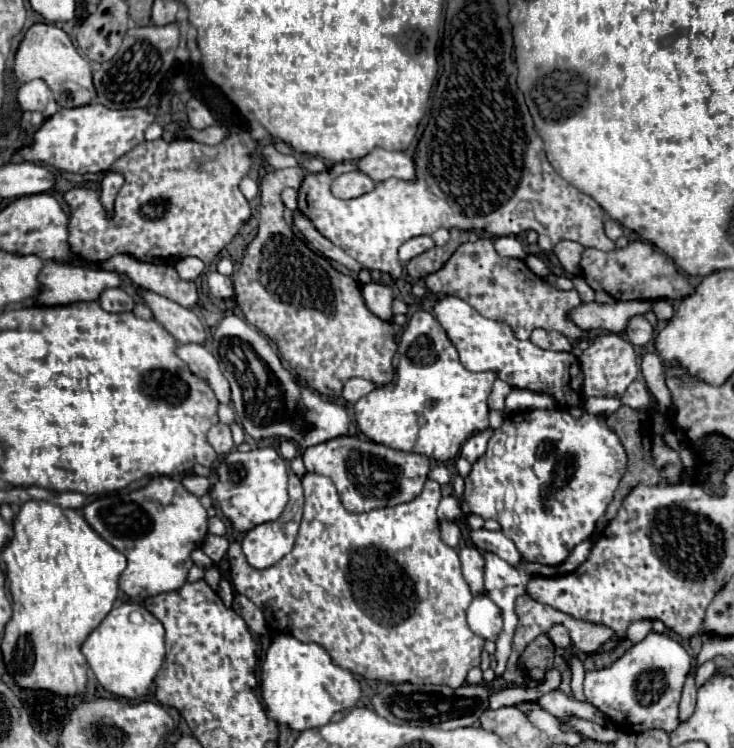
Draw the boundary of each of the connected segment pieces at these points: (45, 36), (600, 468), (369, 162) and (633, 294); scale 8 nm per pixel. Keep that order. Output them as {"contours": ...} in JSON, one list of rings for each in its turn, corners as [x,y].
{"contours":[[[[37,23],[25,33],[25,39],[21,41],[15,55],[15,75],[21,83],[31,79],[43,79],[51,87],[55,101],[65,109],[89,105],[97,97],[89,61],[77,53],[69,35],[55,25]]],[[[563,409],[525,411],[509,415],[505,423],[493,431],[487,443],[487,453],[473,463],[473,469],[465,479],[463,501],[452,495],[443,497],[437,515],[439,519],[449,521],[467,513],[481,515],[483,519],[495,519],[501,525],[501,531],[513,539],[525,561],[555,567],[571,555],[575,545],[591,537],[595,523],[611,503],[625,469],[625,449],[601,417],[585,413],[581,419],[573,419]]],[[[373,149],[367,157],[357,161],[359,171],[369,175],[375,183],[381,183],[389,177],[415,181],[415,161],[403,151],[385,151]]],[[[633,241],[625,249],[613,249],[609,253],[599,249],[585,249],[581,259],[581,273],[595,291],[607,291],[617,301],[657,301],[657,299],[683,299],[693,295],[695,287],[687,275],[681,275],[661,249],[645,241]]]]}

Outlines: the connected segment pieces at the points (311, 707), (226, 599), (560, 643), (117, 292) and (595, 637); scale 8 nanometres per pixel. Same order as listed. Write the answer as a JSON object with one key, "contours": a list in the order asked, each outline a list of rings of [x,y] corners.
{"contours":[[[[289,633],[275,635],[261,671],[261,695],[267,717],[295,731],[327,725],[337,711],[353,709],[361,695],[361,685],[353,673],[331,665],[331,657],[321,645],[301,643]]],[[[221,579],[221,585],[219,585],[218,594],[224,605],[228,608],[232,608],[234,592],[231,583],[228,580]]],[[[555,625],[555,627],[551,627],[551,629],[547,631],[547,637],[555,643],[555,647],[561,647],[561,649],[569,647],[569,643],[571,643],[571,639],[569,639],[569,631],[567,631],[567,627],[563,627],[563,625]]],[[[105,289],[99,297],[99,303],[105,311],[111,311],[111,313],[123,313],[123,311],[133,311],[135,307],[135,301],[133,297],[125,291],[125,289]]],[[[573,619],[573,643],[579,653],[593,653],[597,647],[601,647],[613,631],[603,625],[593,625],[585,621]]]]}

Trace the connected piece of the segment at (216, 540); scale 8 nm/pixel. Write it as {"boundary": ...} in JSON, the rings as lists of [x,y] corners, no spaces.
{"boundary":[[[207,535],[205,543],[203,543],[203,551],[205,551],[213,561],[217,559],[217,563],[225,557],[227,547],[229,547],[229,541],[227,541],[225,537],[215,537],[215,535]]]}

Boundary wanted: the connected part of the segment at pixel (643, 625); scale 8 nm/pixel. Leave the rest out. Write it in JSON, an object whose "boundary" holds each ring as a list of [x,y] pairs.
{"boundary":[[[637,621],[637,623],[633,623],[629,627],[627,639],[633,641],[633,643],[639,643],[639,641],[643,641],[649,635],[649,631],[651,631],[651,623],[649,621]]]}

